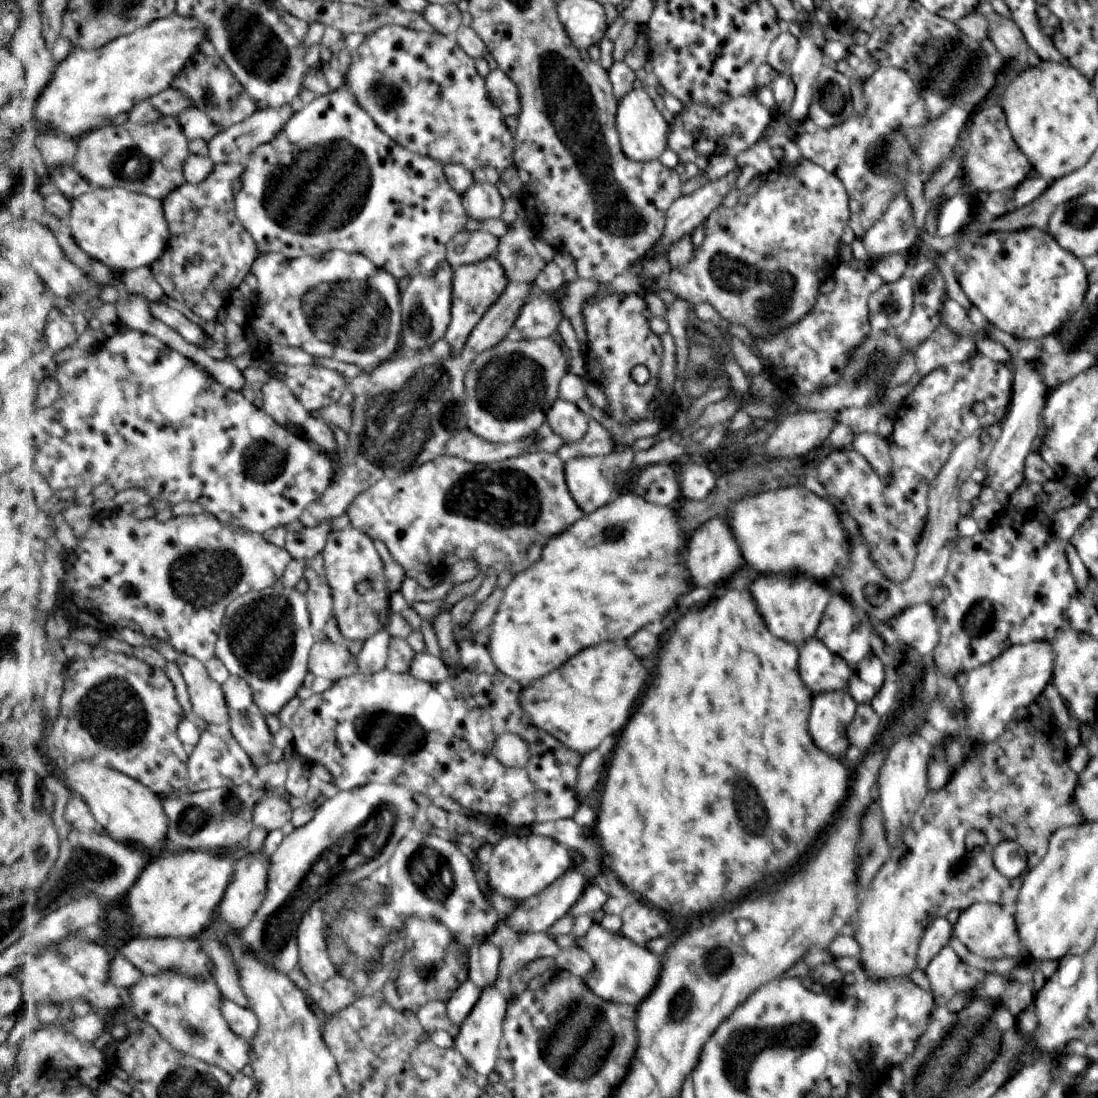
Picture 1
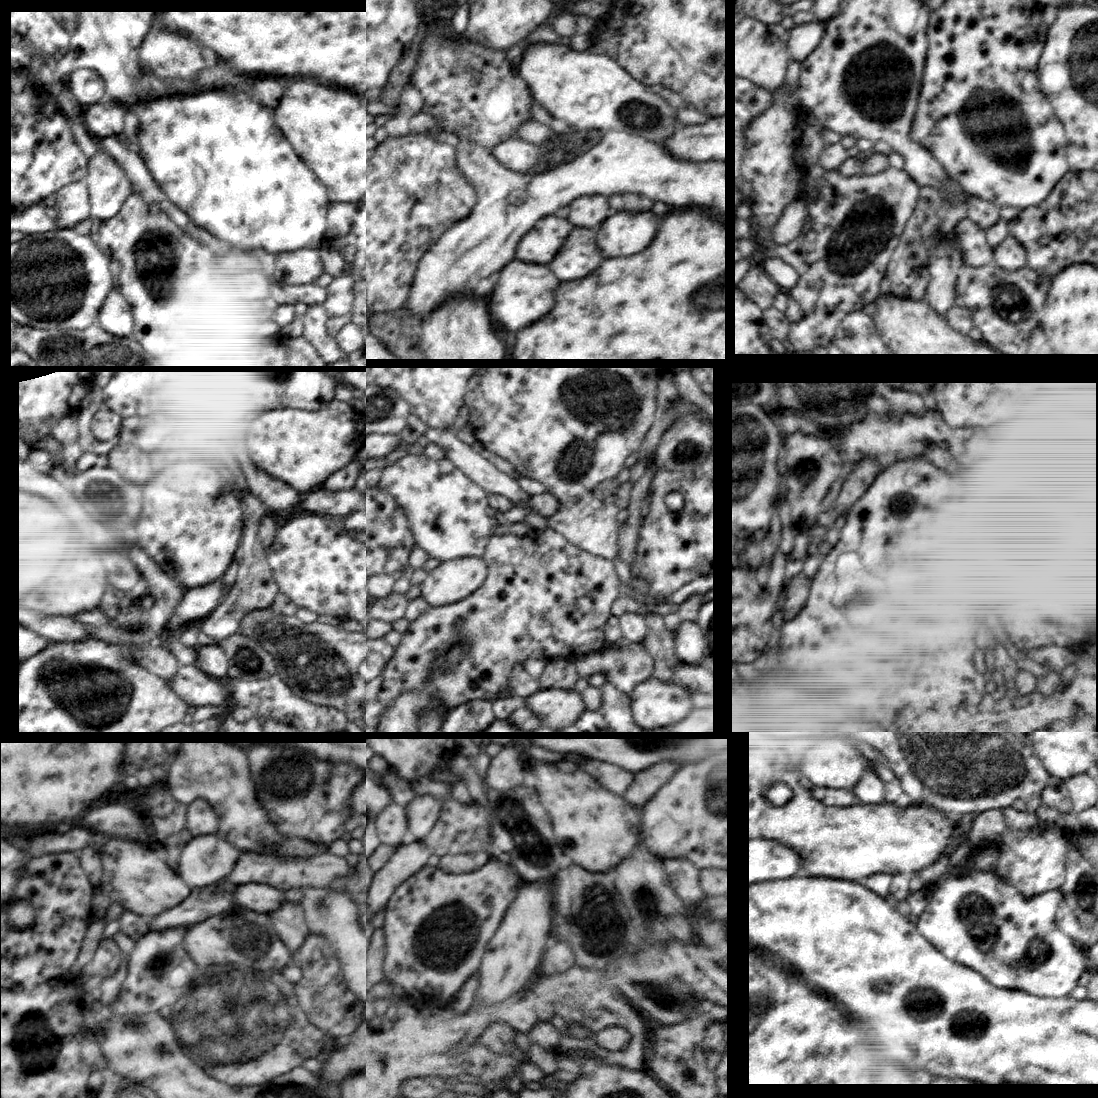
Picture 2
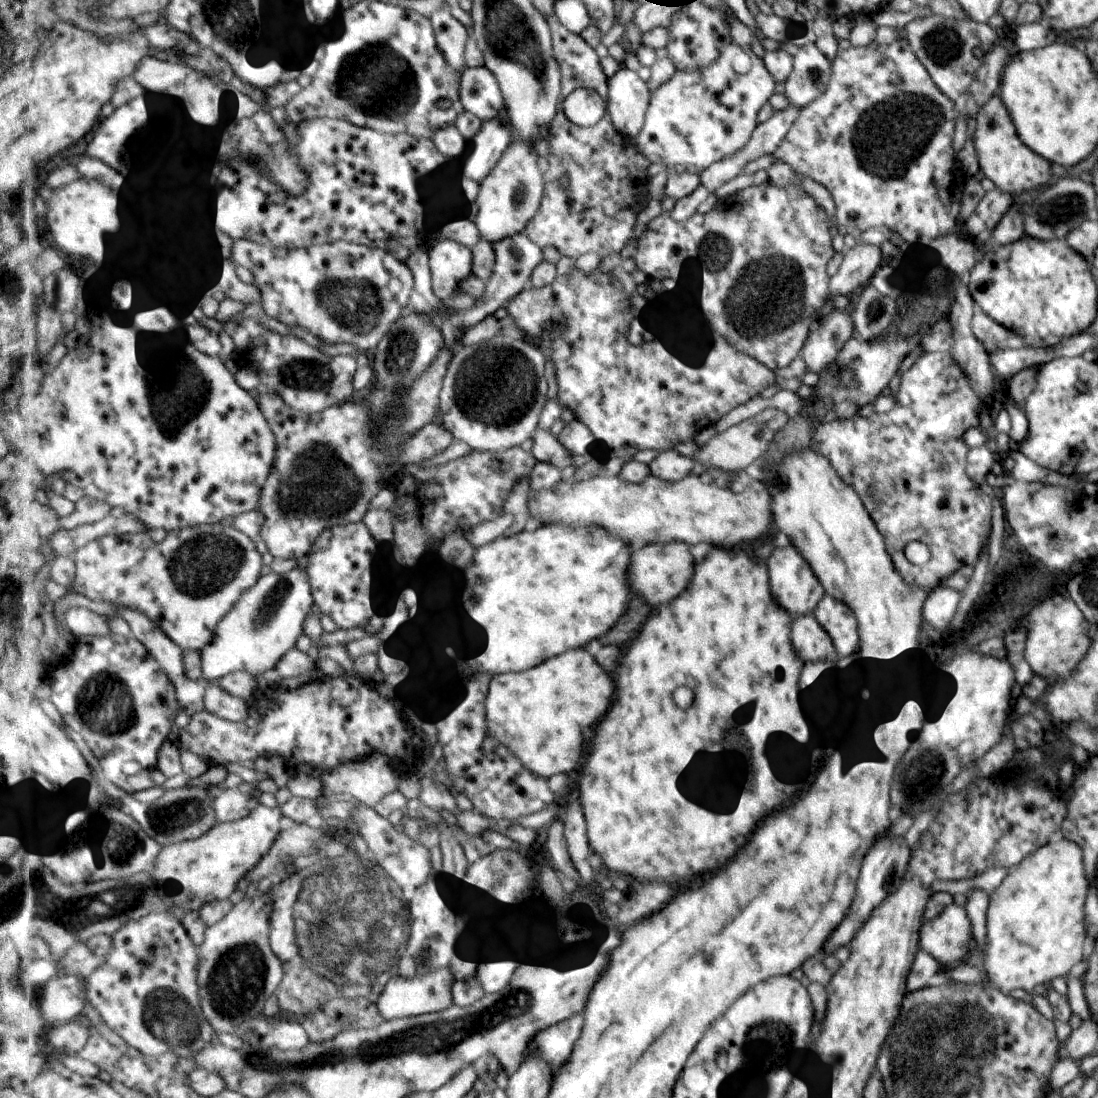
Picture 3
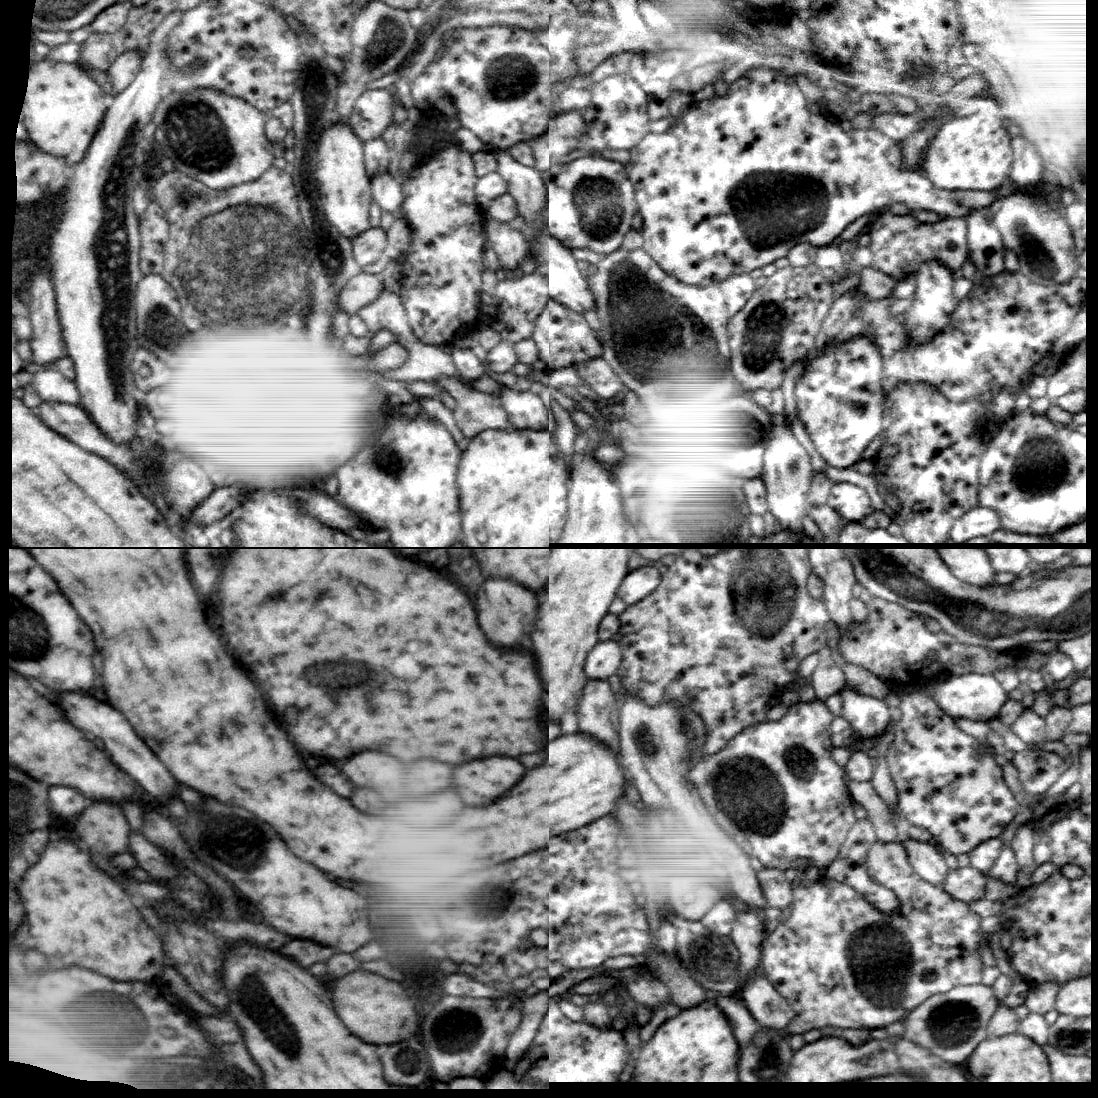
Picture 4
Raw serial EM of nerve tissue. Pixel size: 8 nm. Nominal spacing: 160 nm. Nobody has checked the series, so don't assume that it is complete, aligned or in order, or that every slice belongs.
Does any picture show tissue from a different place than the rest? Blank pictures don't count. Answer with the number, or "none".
none

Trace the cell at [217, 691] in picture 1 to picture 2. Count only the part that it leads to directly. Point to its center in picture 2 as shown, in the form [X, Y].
[408, 857]

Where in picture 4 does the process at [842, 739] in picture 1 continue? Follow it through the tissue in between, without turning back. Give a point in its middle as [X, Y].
[368, 769]

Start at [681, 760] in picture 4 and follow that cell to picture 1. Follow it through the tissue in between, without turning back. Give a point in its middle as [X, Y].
[895, 231]

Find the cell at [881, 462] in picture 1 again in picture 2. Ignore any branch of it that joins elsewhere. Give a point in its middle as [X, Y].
[319, 662]

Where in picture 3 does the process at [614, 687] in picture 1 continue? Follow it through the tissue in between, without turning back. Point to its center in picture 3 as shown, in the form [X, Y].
[541, 714]

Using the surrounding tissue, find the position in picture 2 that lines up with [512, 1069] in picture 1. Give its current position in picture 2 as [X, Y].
[329, 829]

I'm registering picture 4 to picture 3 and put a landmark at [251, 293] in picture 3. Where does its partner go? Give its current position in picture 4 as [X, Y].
[850, 306]

